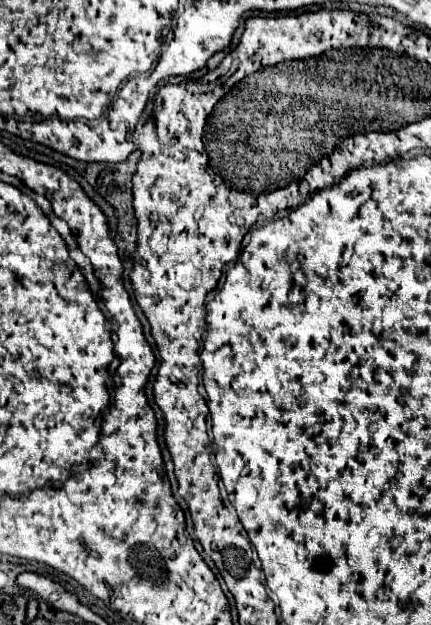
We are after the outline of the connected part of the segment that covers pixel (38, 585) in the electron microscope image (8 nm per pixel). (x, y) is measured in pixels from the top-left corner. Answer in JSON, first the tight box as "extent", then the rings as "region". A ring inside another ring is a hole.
{"extent":[17,572,62,600],"region":[[[23,572],[17,576],[17,586],[21,590],[31,590],[35,594],[39,594],[43,600],[49,598],[49,594],[55,591],[61,591],[62,586],[45,576],[39,576],[35,572]]]}

